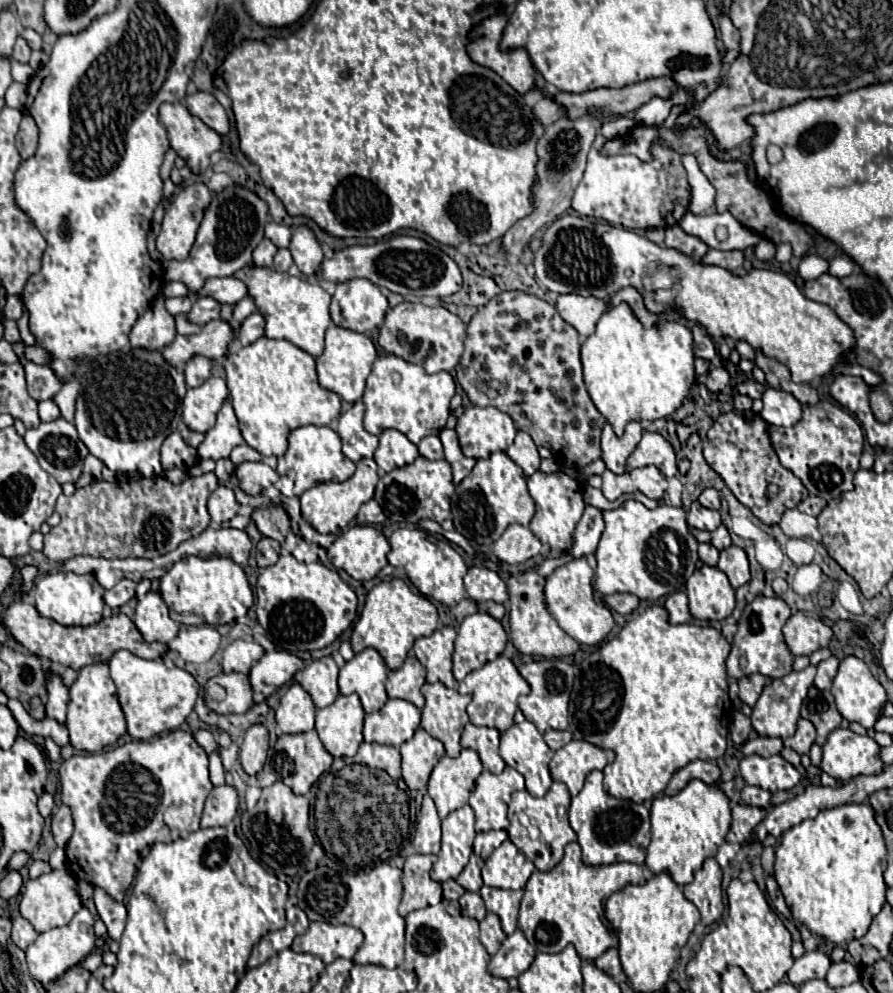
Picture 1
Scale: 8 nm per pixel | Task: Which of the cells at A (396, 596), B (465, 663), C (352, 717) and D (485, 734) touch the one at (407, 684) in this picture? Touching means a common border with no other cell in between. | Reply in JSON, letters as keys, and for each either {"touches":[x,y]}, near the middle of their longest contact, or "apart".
{"A":{"touches":[403,662]},"B":"apart","C":"apart","D":"apart"}

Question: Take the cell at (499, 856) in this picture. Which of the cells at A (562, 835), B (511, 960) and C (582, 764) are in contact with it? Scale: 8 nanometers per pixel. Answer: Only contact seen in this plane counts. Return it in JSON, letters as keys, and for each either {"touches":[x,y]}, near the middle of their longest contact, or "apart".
{"A":{"touches":[522,852]},"B":"apart","C":"apart"}

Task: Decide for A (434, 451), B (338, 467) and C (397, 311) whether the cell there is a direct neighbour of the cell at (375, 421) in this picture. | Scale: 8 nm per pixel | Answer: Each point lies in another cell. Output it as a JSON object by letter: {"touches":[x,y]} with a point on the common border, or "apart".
{"A":{"touches":[426,436]},"B":"apart","C":{"touches":[418,364]}}

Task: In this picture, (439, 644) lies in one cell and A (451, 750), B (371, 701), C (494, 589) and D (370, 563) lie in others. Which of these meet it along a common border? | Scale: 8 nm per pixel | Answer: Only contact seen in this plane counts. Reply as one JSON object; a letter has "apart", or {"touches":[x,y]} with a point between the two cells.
{"A":{"touches":[443,684]},"B":"apart","C":"apart","D":"apart"}

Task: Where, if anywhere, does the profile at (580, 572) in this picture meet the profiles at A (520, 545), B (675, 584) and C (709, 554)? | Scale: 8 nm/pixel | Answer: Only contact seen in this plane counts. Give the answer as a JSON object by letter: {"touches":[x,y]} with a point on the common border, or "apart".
{"A":"apart","B":{"touches":[592,582]},"C":"apart"}

